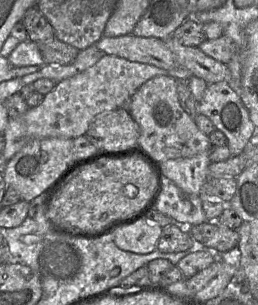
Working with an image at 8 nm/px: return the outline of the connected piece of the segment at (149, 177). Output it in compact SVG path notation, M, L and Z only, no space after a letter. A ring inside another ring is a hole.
M101 158L77 169L66 179L47 206L48 219L72 230L98 231L115 219L143 212L155 200L157 191L157 176L142 158Z

